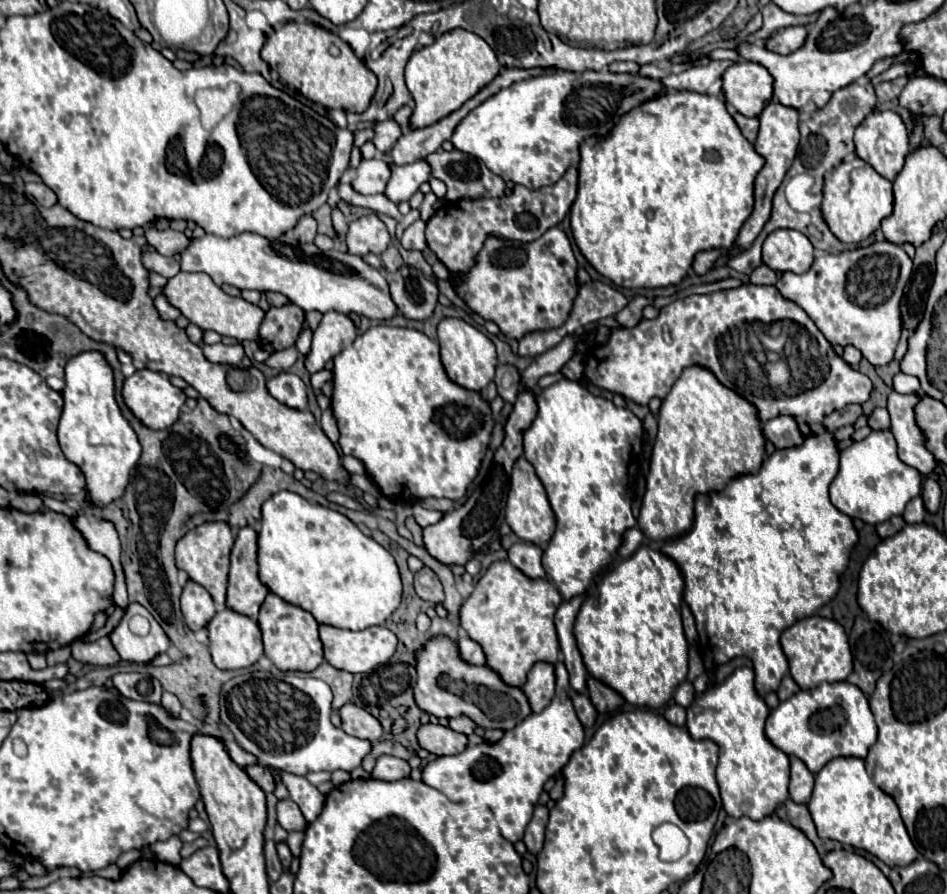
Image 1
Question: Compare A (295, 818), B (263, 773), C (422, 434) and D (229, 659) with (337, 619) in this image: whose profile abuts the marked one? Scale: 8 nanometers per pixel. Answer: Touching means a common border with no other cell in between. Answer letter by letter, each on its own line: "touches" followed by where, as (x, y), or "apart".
A: apart
B: apart
C: apart
D: apart

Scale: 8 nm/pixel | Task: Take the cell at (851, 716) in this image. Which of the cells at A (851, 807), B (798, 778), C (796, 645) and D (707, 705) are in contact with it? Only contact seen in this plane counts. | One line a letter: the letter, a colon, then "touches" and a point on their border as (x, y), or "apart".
A: touches (837, 757)
B: touches (803, 762)
C: touches (821, 683)
D: touches (770, 741)

